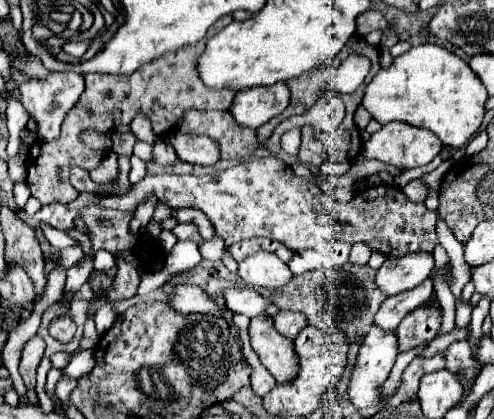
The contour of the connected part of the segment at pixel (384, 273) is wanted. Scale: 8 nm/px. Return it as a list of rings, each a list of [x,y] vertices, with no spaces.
[[[427,251],[409,253],[405,257],[387,257],[379,267],[375,281],[385,295],[397,295],[421,285],[431,275],[433,267],[433,253]]]

